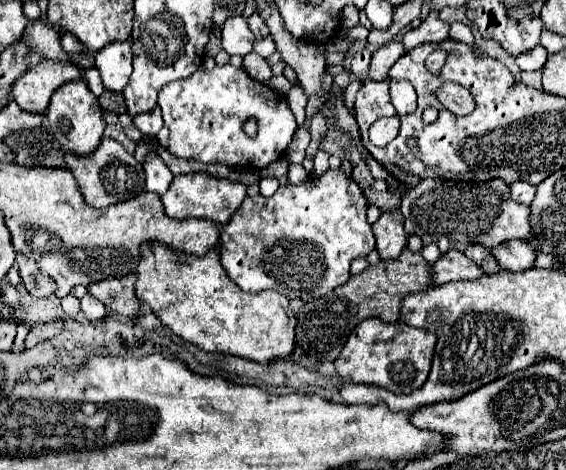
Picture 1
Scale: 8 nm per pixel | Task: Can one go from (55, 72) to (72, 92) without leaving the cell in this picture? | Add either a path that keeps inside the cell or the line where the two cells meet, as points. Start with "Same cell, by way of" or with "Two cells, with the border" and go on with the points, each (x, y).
Two cells, with the border (44, 115), (51, 102), (51, 97), (55, 94), (55, 91), (59, 90), (59, 87), (65, 86), (65, 83), (78, 81), (83, 78)

